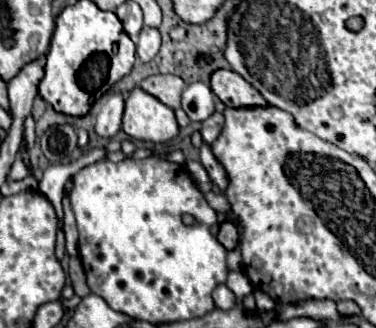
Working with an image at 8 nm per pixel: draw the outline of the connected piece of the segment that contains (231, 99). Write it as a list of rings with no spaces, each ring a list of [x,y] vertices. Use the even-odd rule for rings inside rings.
[[[230,69],[216,71],[212,75],[210,87],[226,107],[248,109],[266,105],[266,99],[246,79],[242,79],[236,71]]]

